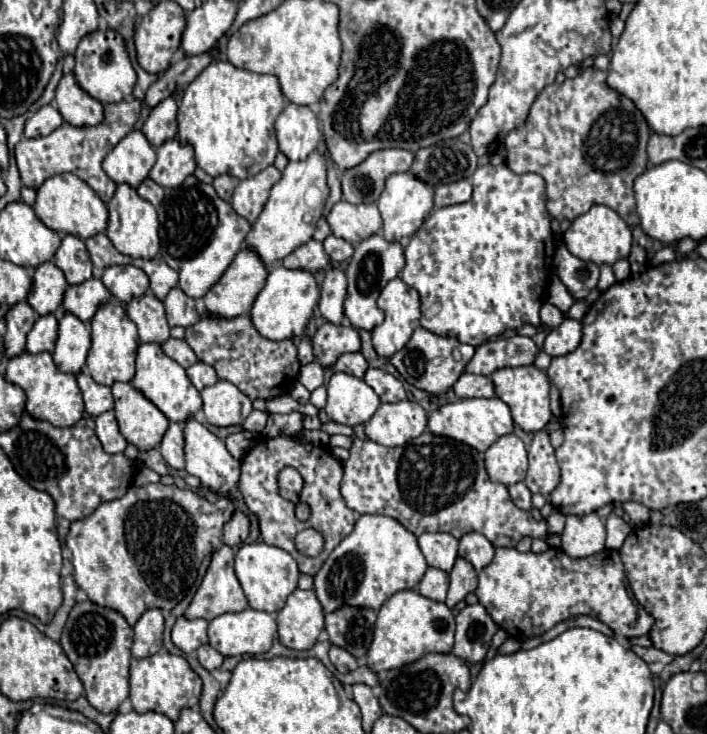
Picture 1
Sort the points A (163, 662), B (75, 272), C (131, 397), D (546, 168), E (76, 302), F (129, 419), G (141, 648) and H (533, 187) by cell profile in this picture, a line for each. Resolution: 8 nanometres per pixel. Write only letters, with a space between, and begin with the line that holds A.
A
B
C F
D
E
G
H

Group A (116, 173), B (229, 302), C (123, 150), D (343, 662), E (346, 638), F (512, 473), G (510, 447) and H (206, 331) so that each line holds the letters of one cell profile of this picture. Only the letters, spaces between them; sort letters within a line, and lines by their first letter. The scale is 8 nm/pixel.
A C
B
D
E
F G
H

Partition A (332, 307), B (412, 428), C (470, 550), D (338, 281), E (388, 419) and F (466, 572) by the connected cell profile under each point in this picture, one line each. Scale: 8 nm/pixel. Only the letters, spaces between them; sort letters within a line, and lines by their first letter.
A D
B E
C
F

